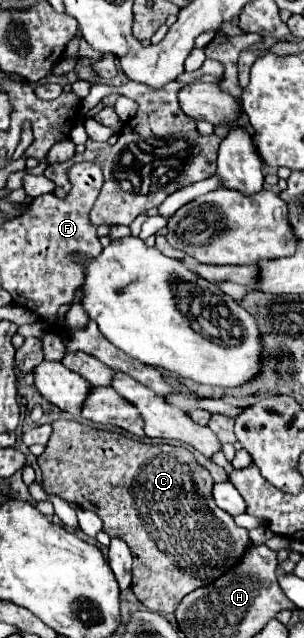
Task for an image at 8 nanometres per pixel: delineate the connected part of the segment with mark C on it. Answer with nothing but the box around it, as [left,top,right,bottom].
[38,420,252,614]

